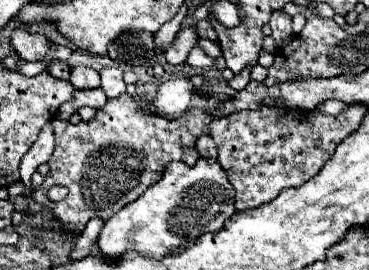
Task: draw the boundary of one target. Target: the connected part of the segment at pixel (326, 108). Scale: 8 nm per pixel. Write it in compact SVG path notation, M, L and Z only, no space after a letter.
M327 100L325 104L321 104L321 106L319 106L319 112L337 116L337 114L339 114L339 112L343 112L345 108L347 108L347 104L343 104L343 102L337 102L337 100Z

